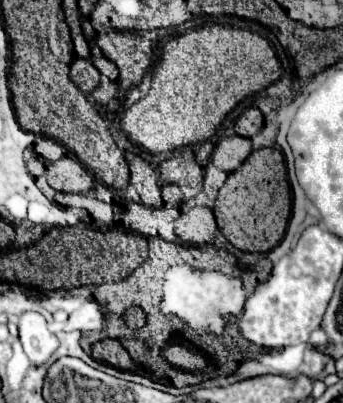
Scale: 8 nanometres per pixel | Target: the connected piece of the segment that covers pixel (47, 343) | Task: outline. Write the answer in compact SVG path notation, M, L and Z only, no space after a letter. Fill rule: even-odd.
M35 322L19 324L19 338L29 360L35 366L47 362L47 358L59 346L59 340L45 328L45 324L35 324Z

